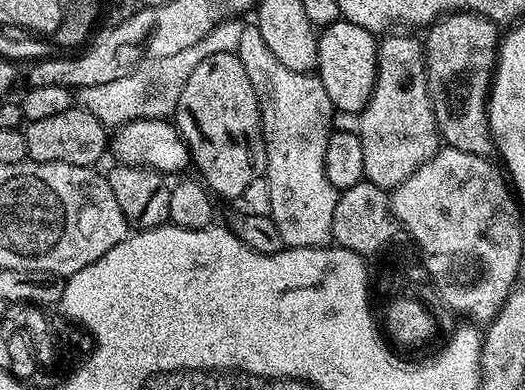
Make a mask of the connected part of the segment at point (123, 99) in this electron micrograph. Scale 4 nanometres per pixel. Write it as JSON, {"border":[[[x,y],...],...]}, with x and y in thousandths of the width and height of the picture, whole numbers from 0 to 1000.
{"border":[[[461,46],[427,51],[379,113],[358,118],[358,128],[343,128],[343,138],[272,162],[270,172],[257,174],[251,190],[221,200],[221,210],[198,210],[198,221],[168,221],[154,228],[145,246],[147,264],[183,292],[183,303],[190,303],[190,313],[210,333],[223,333],[253,308],[307,308],[330,300],[343,262],[343,231],[350,231],[350,210],[358,210],[358,190],[366,190],[366,179],[373,179],[373,169],[381,169],[381,159],[404,138],[451,133],[469,67],[470,54]]]}

